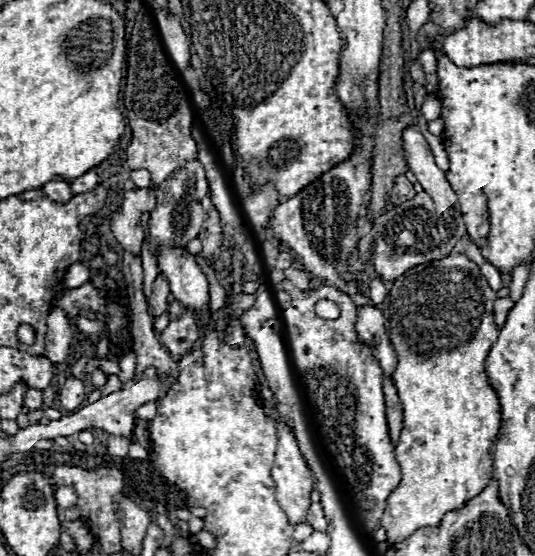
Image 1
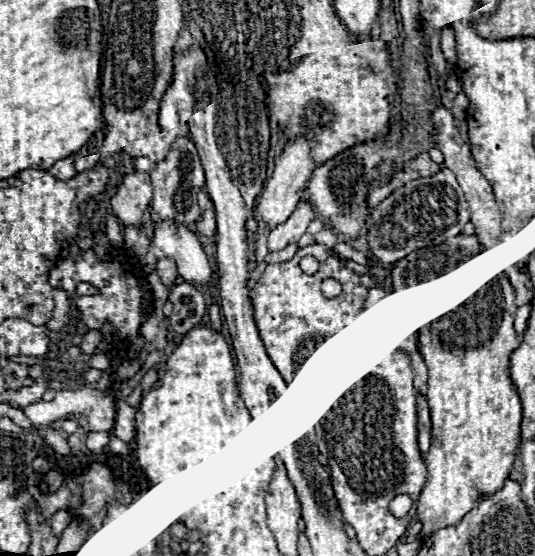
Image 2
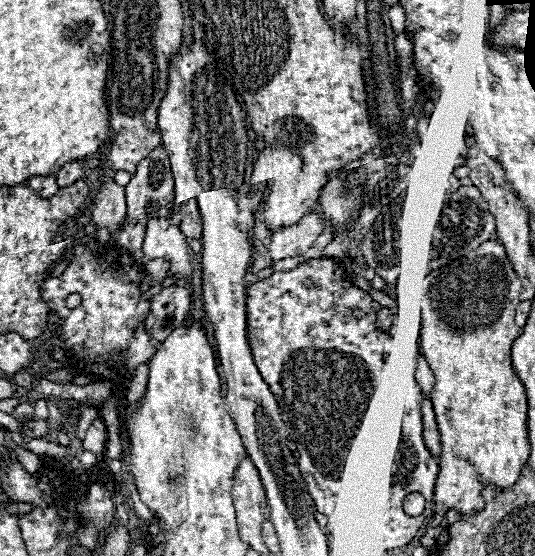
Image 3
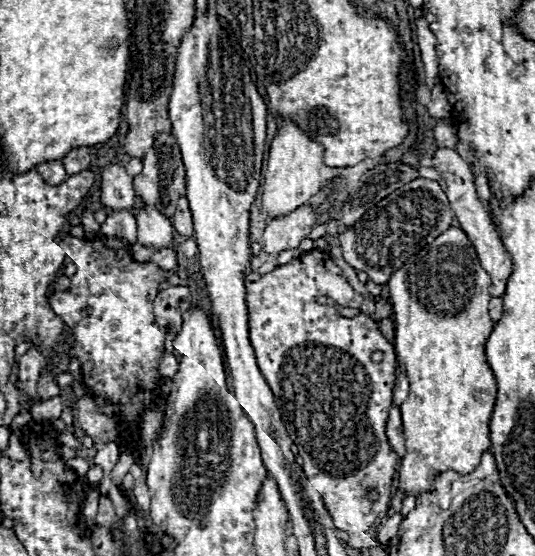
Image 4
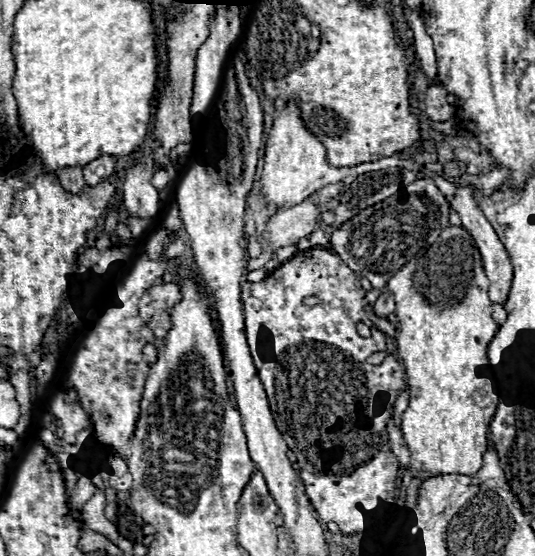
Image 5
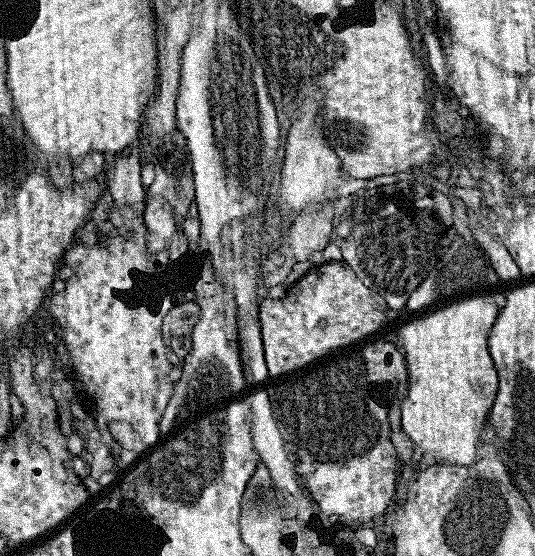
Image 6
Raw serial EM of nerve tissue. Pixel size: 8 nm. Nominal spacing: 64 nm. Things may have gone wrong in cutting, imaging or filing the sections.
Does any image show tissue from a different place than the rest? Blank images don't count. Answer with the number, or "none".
none

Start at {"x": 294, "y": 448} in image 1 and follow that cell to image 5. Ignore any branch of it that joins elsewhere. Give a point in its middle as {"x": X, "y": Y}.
{"x": 256, "y": 529}

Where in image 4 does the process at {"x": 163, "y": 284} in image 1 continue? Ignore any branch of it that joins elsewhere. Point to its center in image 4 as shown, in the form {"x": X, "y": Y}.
{"x": 166, "y": 260}

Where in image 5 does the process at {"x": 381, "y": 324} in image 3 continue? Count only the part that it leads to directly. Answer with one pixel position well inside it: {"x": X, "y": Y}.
{"x": 385, "y": 305}

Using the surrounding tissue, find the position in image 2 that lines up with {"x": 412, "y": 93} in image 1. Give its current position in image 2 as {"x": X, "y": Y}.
{"x": 436, "y": 68}

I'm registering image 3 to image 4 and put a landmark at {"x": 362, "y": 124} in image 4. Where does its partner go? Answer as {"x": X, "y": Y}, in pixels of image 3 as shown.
{"x": 342, "y": 129}

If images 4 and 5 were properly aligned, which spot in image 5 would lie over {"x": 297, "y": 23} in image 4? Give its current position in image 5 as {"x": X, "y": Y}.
{"x": 292, "y": 22}

